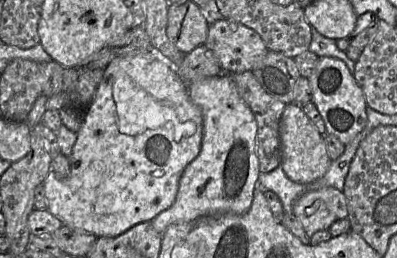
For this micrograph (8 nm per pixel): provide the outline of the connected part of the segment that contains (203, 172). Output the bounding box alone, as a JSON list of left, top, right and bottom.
[151,73,260,235]

